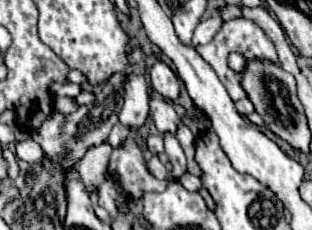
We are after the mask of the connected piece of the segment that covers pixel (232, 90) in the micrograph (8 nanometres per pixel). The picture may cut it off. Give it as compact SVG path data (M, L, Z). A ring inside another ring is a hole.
M234 18L234 20L224 22L222 28L218 30L218 34L214 36L214 40L208 42L208 44L204 44L204 46L196 46L196 50L198 50L198 54L214 68L214 72L218 74L220 82L226 86L226 90L228 90L228 94L230 94L230 98L232 98L234 102L240 100L240 98L244 98L246 92L244 92L244 88L240 86L240 74L232 72L232 70L228 68L228 64L226 64L226 56L228 56L232 50L242 52L246 58L264 58L264 60L278 62L274 44L266 38L266 34L262 32L262 28L260 28L258 24L254 24L252 20L246 20L246 18Z

